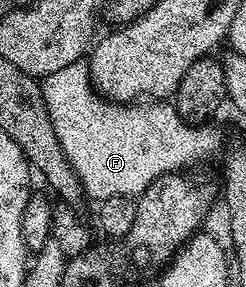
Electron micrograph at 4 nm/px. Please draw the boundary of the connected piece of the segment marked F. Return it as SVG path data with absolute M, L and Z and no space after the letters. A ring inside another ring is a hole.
M79 60L75 63L71 63L68 67L63 67L60 71L55 71L49 77L44 78L42 82L42 88L44 93L44 99L48 107L48 113L54 125L55 133L58 141L60 141L61 147L64 149L64 153L71 164L71 167L76 171L84 189L84 194L89 198L97 200L97 203L104 203L108 200L114 200L115 198L122 197L125 199L131 199L129 197L139 197L142 193L145 193L146 189L150 185L161 177L170 176L177 172L183 171L185 167L189 167L195 163L201 163L211 158L219 149L223 147L223 141L221 145L220 133L211 128L211 125L203 123L190 123L186 121L177 113L176 106L169 101L153 101L150 103L118 103L104 98L100 93L93 88L92 81L89 78L89 65L86 60Z

